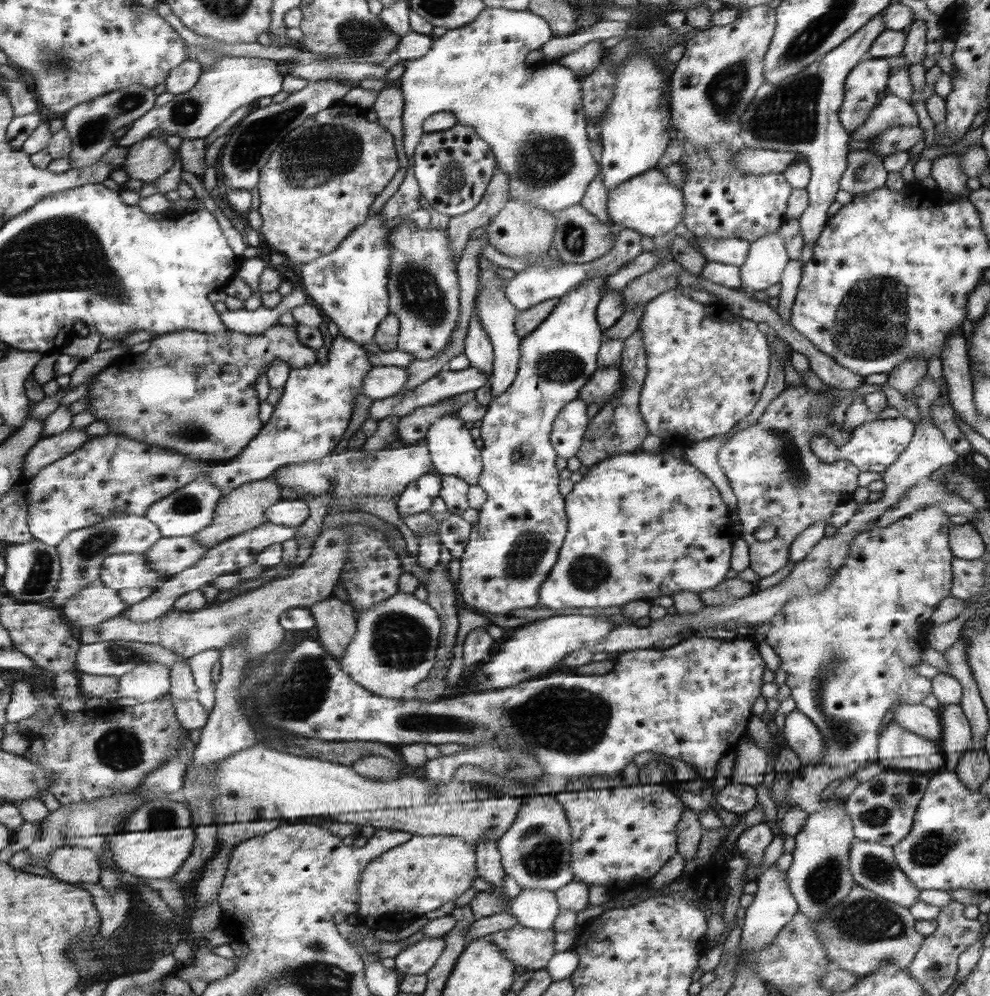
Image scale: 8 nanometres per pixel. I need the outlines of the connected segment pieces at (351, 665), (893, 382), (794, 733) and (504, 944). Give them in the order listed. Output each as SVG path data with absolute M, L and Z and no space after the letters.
M395 592L366 609L355 610L355 636L339 661L341 670L371 694L383 698L407 697L436 662L440 635L437 613L411 593Z
M920 356L902 362L887 374L885 386L895 388L900 394L912 394L919 381L926 376L926 361Z
M796 709L785 716L782 737L797 755L801 767L816 765L820 761L824 749L822 735L809 718Z
M515 925L505 931L487 934L485 938L497 945L515 966L536 971L546 968L549 959L556 952L553 949L553 936L553 929L541 932Z

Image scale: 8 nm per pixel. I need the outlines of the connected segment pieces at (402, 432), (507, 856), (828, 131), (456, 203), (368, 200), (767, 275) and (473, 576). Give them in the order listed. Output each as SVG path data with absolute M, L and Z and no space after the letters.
M441 403L412 410L411 413L400 418L397 440L402 443L402 446L409 446L423 439L431 423L435 422L446 410L450 410L450 406Z
M551 795L522 796L517 816L505 833L496 840L504 873L520 888L555 892L574 879L571 870L570 823L562 804Z
M883 12L871 17L841 45L825 53L816 63L806 66L795 76L775 86L766 82L759 85L754 100L743 114L742 130L737 134L743 145L752 149L797 152L805 156L807 167L810 168L809 182L804 189L808 193L808 204L798 219L803 245L818 240L826 226L826 212L839 190L839 180L846 173L849 133L841 128L839 105L842 104L847 73L864 60L871 43L886 29L883 17Z
M456 124L450 129L423 133L410 158L413 176L416 179L419 194L434 212L447 217L459 216L472 210L480 201L488 186L493 170L496 168L494 153L483 139L475 134L470 126Z
M341 101L336 102L335 105L307 117L299 126L290 130L283 137L283 140L271 151L267 163L261 167L256 185L257 192L259 193L259 208L257 208L257 211L261 215L262 220L258 234L273 253L282 254L289 263L305 264L314 261L316 258L325 256L333 252L333 250L338 249L339 244L354 231L355 227L359 225L359 222L367 217L369 206L371 206L375 197L380 194L383 188L393 178L398 169L399 164L397 155L395 155L395 149L393 149L393 139L391 133L386 130L386 127L379 126L379 123L375 124L375 121L367 121L365 119L365 111L362 111L359 107L346 105Z
M779 230L751 242L743 264L738 266L740 286L750 293L753 290L763 292L780 282L788 263L784 244Z
M598 274L589 280L586 280L584 284L571 290L571 292L565 293L565 296L558 299L557 306L549 317L542 322L533 332L527 334L520 339L520 357L518 362L518 369L513 379L513 382L497 396L493 397L490 403L486 406L485 414L481 418L482 425L480 428L480 439L483 441L483 447L481 450L482 455L482 474L478 478L478 485L485 491L486 501L482 504L482 507L478 510L477 522L471 527L468 535L468 542L465 545L463 554L460 556L460 571L458 580L458 593L461 595L462 601L465 606L471 608L471 610L477 614L486 617L489 620L491 615L497 616L509 616L511 610L515 608L535 608L537 604L538 590L541 588L541 584L546 580L550 574L550 570L554 568L555 561L558 560L558 552L562 546L563 536L565 536L565 528L567 528L568 522L565 518L566 512L563 512L563 498L561 493L557 492L557 468L555 468L555 450L551 448L549 442L549 435L553 426L553 421L559 411L571 400L578 397L578 393L582 390L582 386L586 384L590 377L597 369L597 353L600 343L603 341L602 329L598 325L596 310L599 300L602 298L604 283L604 274Z

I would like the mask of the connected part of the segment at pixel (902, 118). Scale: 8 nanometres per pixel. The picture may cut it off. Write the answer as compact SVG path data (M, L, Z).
M884 90L883 100L869 113L869 118L851 133L851 140L870 140L890 126L915 126L917 115L908 101Z

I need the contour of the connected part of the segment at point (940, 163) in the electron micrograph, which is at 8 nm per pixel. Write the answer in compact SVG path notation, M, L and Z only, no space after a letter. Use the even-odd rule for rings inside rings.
M954 153L937 156L931 162L931 172L928 176L935 181L937 190L955 195L955 200L965 200L968 195L965 190L968 178L959 167L959 160L960 158Z

